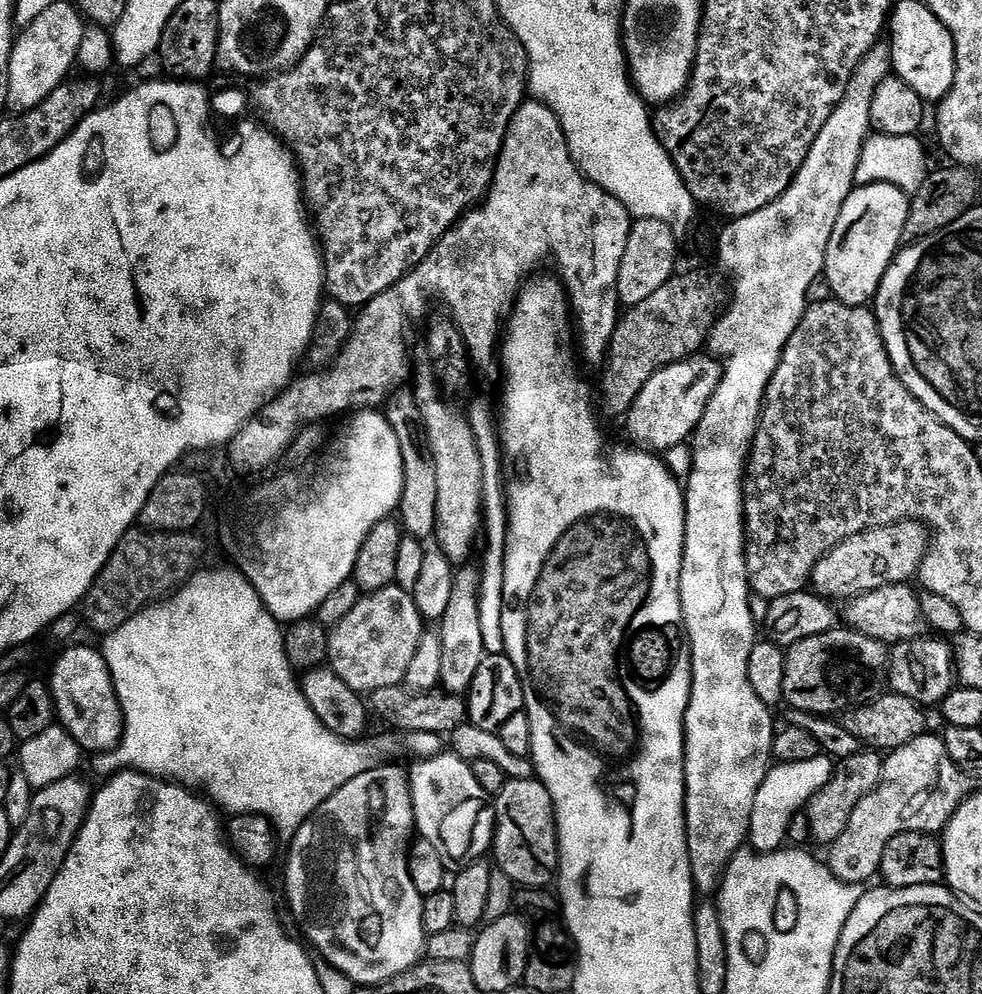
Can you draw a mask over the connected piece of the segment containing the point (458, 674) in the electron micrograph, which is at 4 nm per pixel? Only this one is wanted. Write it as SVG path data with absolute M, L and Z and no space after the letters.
M472 562L465 563L452 577L450 606L446 606L446 614L441 616L438 621L438 635L440 638L439 683L442 688L444 684L443 691L448 694L467 693L474 674L486 655L482 638L482 626L479 622L481 587L481 569L477 566L475 568Z

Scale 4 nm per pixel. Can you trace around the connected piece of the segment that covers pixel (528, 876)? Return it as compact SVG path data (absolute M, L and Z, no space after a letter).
M535 778L509 779L494 798L494 811L496 835L492 837L492 848L498 868L521 889L547 889L560 866L560 843L556 837L556 810L546 786Z

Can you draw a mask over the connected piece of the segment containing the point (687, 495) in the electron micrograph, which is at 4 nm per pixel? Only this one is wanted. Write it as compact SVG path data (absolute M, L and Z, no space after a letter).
M878 42L860 60L859 66L855 68L850 82L847 83L842 102L835 108L827 120L826 126L820 131L820 137L814 142L810 154L804 159L804 164L798 170L795 178L792 179L790 187L774 203L767 204L762 210L758 210L749 216L741 216L733 219L729 223L732 225L725 231L721 231L718 236L724 242L724 256L719 260L728 260L728 268L732 268L732 272L736 272L736 276L740 276L740 296L736 296L736 308L732 308L732 316L721 315L713 325L711 335L708 337L707 347L709 349L713 348L716 352L721 352L724 356L728 356L728 365L724 368L724 377L721 378L720 385L715 385L712 388L712 396L707 404L704 405L702 418L697 422L696 428L690 437L692 469L686 478L688 486L686 484L684 488L684 561L680 563L680 615L682 617L682 628L686 633L686 652L687 655L688 652L692 655L690 683L688 686L688 709L684 715L684 821L686 822L686 834L688 835L688 857L692 863L692 883L697 893L708 892L711 888L713 891L721 879L722 870L727 868L729 860L737 852L741 851L743 844L740 843L745 843L748 834L748 820L752 816L754 794L758 794L758 786L764 780L764 775L768 773L770 757L772 756L772 737L774 735L772 716L768 713L767 706L756 697L759 696L757 689L752 687L752 682L748 678L748 658L754 647L754 641L752 641L752 612L748 609L750 584L746 579L746 540L742 535L741 476L745 471L746 461L750 456L752 439L756 437L756 425L760 422L760 410L764 406L764 395L768 392L768 383L772 380L774 373L776 373L776 368L780 364L780 359L784 353L784 347L790 342L794 330L798 330L800 319L804 316L805 308L809 307L810 299L808 300L808 291L811 290L812 283L816 279L818 281L821 279L824 271L824 255L828 249L830 234L834 230L836 219L844 205L844 199L851 194L852 189L855 187L859 171L860 154L871 131L871 100L873 100L875 90L877 90L885 77L891 73L891 70L889 43Z

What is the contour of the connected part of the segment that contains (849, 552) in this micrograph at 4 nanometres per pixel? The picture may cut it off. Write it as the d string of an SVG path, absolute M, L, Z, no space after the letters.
M901 520L895 524L881 524L879 528L868 528L831 548L812 568L810 584L815 595L821 598L837 596L840 602L844 602L887 584L911 581L911 576L917 575L925 551L926 528L923 523Z

